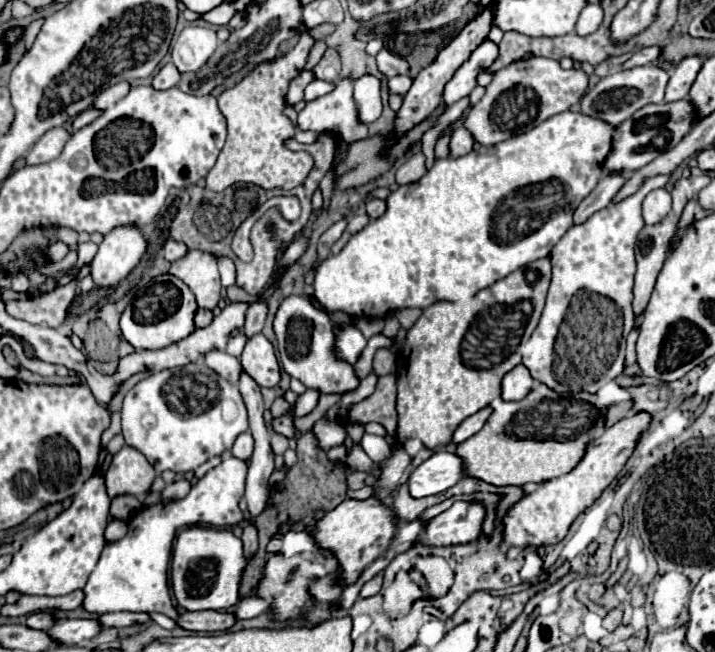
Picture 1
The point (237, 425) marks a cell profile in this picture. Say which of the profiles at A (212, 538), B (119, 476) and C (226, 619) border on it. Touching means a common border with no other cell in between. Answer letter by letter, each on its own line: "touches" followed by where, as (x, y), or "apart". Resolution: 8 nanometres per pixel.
A: apart
B: touches (143, 455)
C: apart

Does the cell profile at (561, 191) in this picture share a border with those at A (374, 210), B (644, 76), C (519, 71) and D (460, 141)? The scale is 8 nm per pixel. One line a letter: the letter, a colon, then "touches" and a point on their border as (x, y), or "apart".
A: touches (382, 214)
B: touches (595, 117)
C: touches (528, 130)
D: touches (460, 155)

